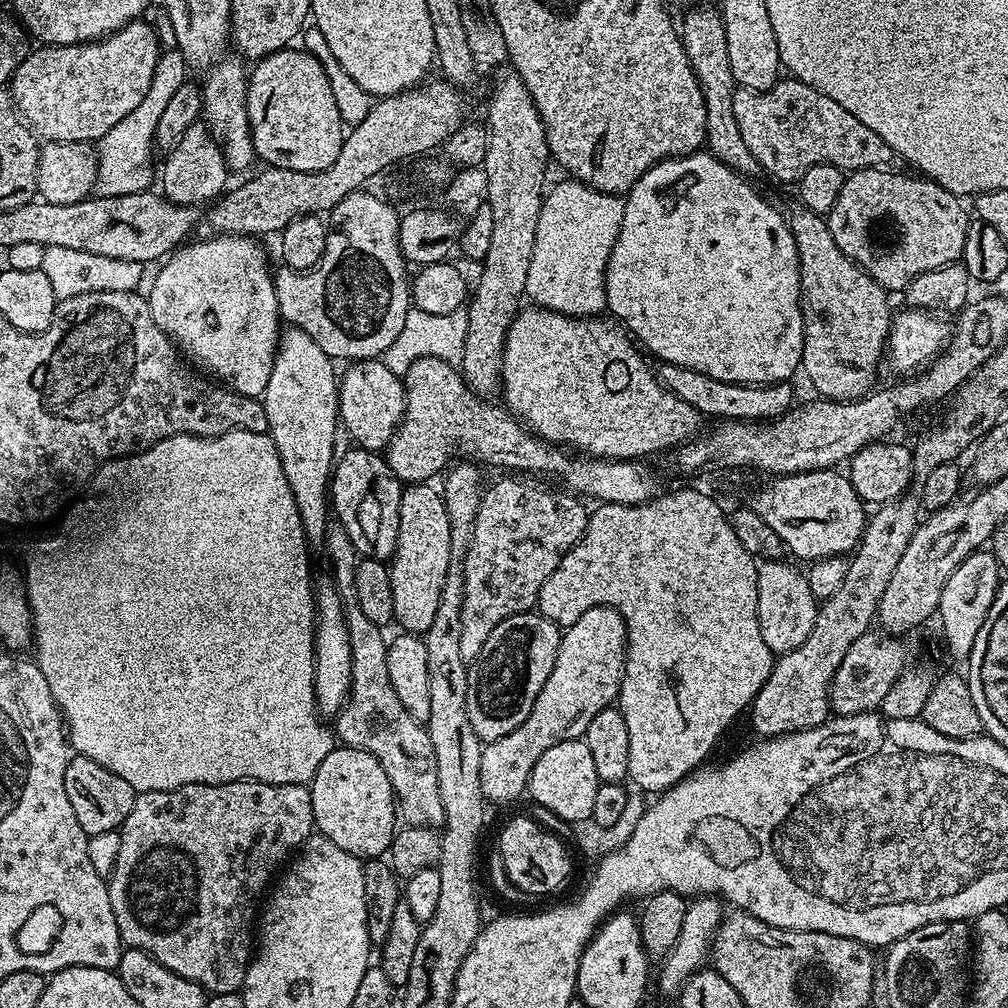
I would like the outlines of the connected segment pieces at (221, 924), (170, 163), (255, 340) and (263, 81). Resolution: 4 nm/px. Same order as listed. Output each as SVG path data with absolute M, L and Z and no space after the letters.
M235 780L229 784L183 784L181 788L175 788L169 792L139 793L134 802L134 810L130 810L126 822L118 829L122 846L118 850L118 858L112 867L112 874L106 880L110 894L110 910L114 910L121 941L127 947L137 948L150 954L162 966L194 982L204 989L205 993L240 992L244 986L244 976L254 955L254 921L258 916L258 905L270 881L277 875L276 867L280 863L283 865L293 853L304 847L309 836L313 835L315 827L312 793L303 784L267 784L257 780Z
M203 123L192 124L163 159L164 169L161 172L159 169L158 184L160 180L162 195L170 202L204 206L215 201L229 187L230 169L224 160L224 152Z
M213 235L211 238L200 238L193 242L185 243L176 249L159 265L160 273L152 280L152 289L146 292L146 299L150 306L150 314L154 318L154 322L158 326L158 330L162 330L168 335L169 340L176 345L177 349L197 369L203 370L209 377L215 378L217 381L223 382L234 392L240 392L244 396L263 397L266 390L266 382L270 382L270 370L274 370L274 358L276 357L276 349L282 339L282 317L278 310L278 298L276 297L276 282L274 279L273 269L268 269L268 260L264 257L264 252L259 248L257 241L250 236L222 236Z
M289 46L255 61L248 72L248 125L257 157L265 165L286 170L324 172L335 162L344 145L346 125L340 116L338 102L334 102L334 90L330 90L330 78L326 70L309 52Z

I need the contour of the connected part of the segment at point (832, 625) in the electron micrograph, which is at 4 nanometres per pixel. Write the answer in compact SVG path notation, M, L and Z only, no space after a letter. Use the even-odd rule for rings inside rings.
M905 494L889 504L881 504L867 517L864 535L858 547L851 553L844 569L844 581L829 600L816 609L814 630L810 638L794 650L783 653L773 663L770 678L758 690L750 705L752 728L757 737L783 736L785 732L801 732L823 724L830 716L832 679L846 658L846 650L873 627L877 619L882 594L890 583L910 538L914 538L916 526L922 516L917 497Z

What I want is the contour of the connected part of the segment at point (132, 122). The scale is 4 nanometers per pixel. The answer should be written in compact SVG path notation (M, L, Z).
M164 50L160 53L160 61L154 70L154 78L150 82L150 90L146 90L146 98L142 98L142 102L138 102L135 110L130 110L130 114L126 114L126 118L122 118L122 122L118 122L118 126L114 126L114 130L109 132L98 141L95 145L96 149L96 178L102 182L102 192L106 196L121 196L122 194L134 194L135 192L149 191L151 182L154 180L154 168L152 172L152 152L154 153L154 130L158 126L158 117L162 114L162 110L166 107L166 102L170 102L170 97L178 90L178 86L182 86L186 82L186 74L189 75L190 69L184 63L184 55L175 50Z

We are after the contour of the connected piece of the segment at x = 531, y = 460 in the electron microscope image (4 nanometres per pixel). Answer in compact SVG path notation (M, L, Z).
M433 356L418 358L402 379L406 397L404 419L388 441L386 459L397 480L405 485L431 481L431 476L439 477L460 457L480 466L493 464L496 468L513 468L516 474L541 472L561 480L565 484L561 485L577 497L601 504L644 504L661 495L660 480L644 465L647 463L601 460L547 444L503 407L491 408L445 360Z

